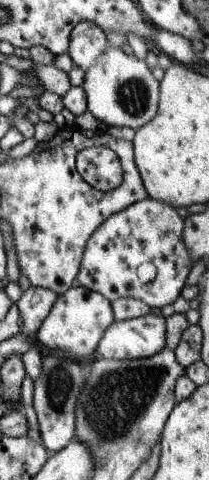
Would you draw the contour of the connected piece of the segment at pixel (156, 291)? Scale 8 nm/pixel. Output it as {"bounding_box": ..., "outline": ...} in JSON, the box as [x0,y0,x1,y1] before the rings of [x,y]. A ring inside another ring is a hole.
{"bounding_box":[76,197,192,309],"outline":[[[148,197],[130,204],[122,211],[112,214],[106,221],[103,221],[87,239],[76,276],[78,283],[86,289],[99,293],[109,302],[119,297],[130,296],[143,301],[149,308],[158,307],[160,309],[164,305],[172,304],[176,297],[180,295],[186,275],[192,267],[189,260],[189,249],[187,250],[181,243],[182,226],[183,219],[176,214],[171,205]],[[146,261],[152,262],[152,267],[154,267],[156,273],[150,281],[142,283],[138,279],[138,267],[140,267],[140,263]]]}

